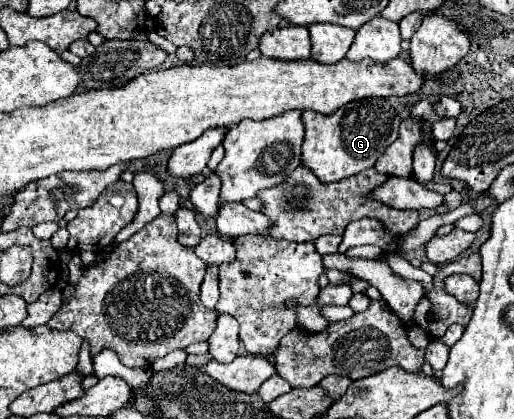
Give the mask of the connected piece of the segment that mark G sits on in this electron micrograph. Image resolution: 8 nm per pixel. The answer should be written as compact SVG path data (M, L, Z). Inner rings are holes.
M365 98L351 102L337 112L325 116L313 110L303 112L305 142L301 160L321 182L337 182L371 168L387 146L397 138L401 114L397 110L401 98Z

